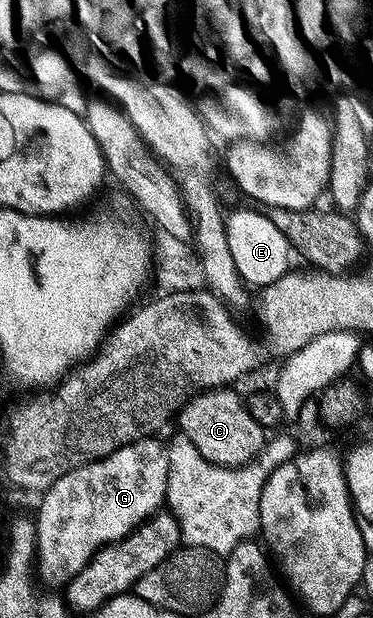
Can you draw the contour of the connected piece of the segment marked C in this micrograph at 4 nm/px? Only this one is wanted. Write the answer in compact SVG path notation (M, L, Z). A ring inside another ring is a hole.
M233 387L207 388L191 395L176 413L177 431L200 450L208 462L223 464L225 468L239 468L254 460L264 451L268 439L267 429L252 418L246 409L246 401L234 393Z

